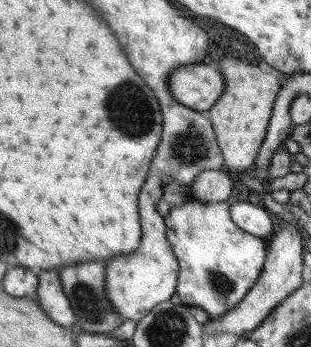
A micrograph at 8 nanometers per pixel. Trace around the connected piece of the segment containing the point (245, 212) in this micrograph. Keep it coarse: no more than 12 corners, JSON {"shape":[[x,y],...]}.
{"shape":[[239,200],[229,214],[241,229],[267,239],[275,232],[264,205]]}

